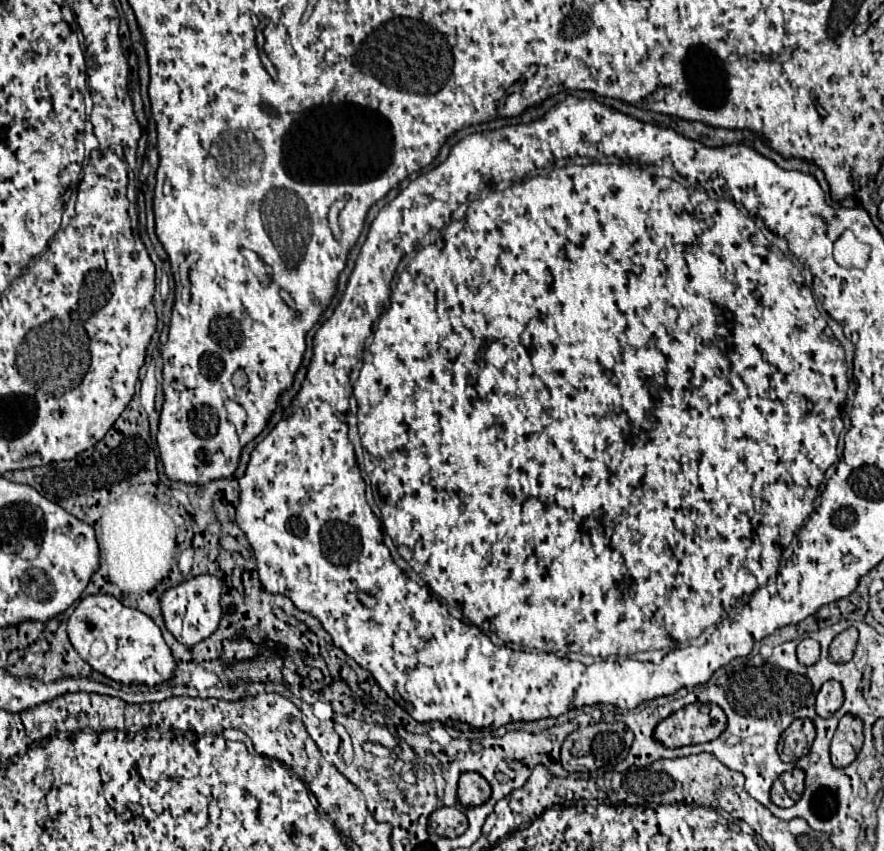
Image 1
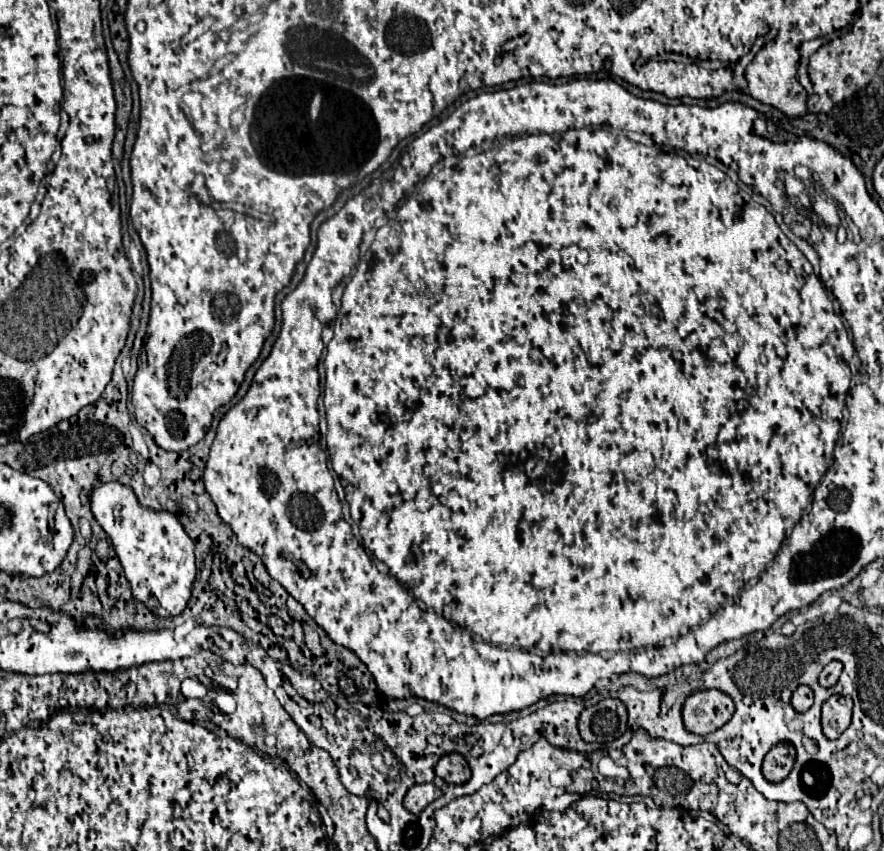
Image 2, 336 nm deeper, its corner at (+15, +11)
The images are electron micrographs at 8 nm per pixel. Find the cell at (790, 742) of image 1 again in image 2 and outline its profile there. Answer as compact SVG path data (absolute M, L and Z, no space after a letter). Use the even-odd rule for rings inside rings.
M800 685L794 693L792 693L792 707L798 711L798 713L804 713L810 709L812 705L812 689L806 687L806 685Z

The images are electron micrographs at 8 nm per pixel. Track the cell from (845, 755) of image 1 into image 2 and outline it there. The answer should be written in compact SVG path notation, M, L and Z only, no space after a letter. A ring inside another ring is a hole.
M832 695L822 705L822 731L828 739L838 739L840 733L850 725L852 699L842 695Z

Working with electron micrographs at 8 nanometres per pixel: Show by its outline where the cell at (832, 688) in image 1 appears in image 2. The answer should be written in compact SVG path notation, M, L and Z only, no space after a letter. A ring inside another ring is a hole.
M830 661L830 663L822 669L818 683L820 683L822 687L832 687L832 685L836 685L836 681L838 681L838 677L840 677L840 671L842 671L840 661Z

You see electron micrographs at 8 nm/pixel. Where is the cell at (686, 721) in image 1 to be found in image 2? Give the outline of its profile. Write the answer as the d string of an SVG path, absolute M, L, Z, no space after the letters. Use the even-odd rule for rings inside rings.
M716 689L696 691L686 697L682 707L684 729L696 735L708 735L730 721L734 713L732 699Z

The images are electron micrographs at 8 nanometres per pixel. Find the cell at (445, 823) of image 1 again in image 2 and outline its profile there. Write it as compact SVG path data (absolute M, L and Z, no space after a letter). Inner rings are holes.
M422 783L422 785L414 785L412 789L408 789L406 797L404 797L404 807L408 811L412 811L414 815L418 815L426 805L430 805L434 799L438 799L442 795L442 791L438 787L434 787L432 783Z

